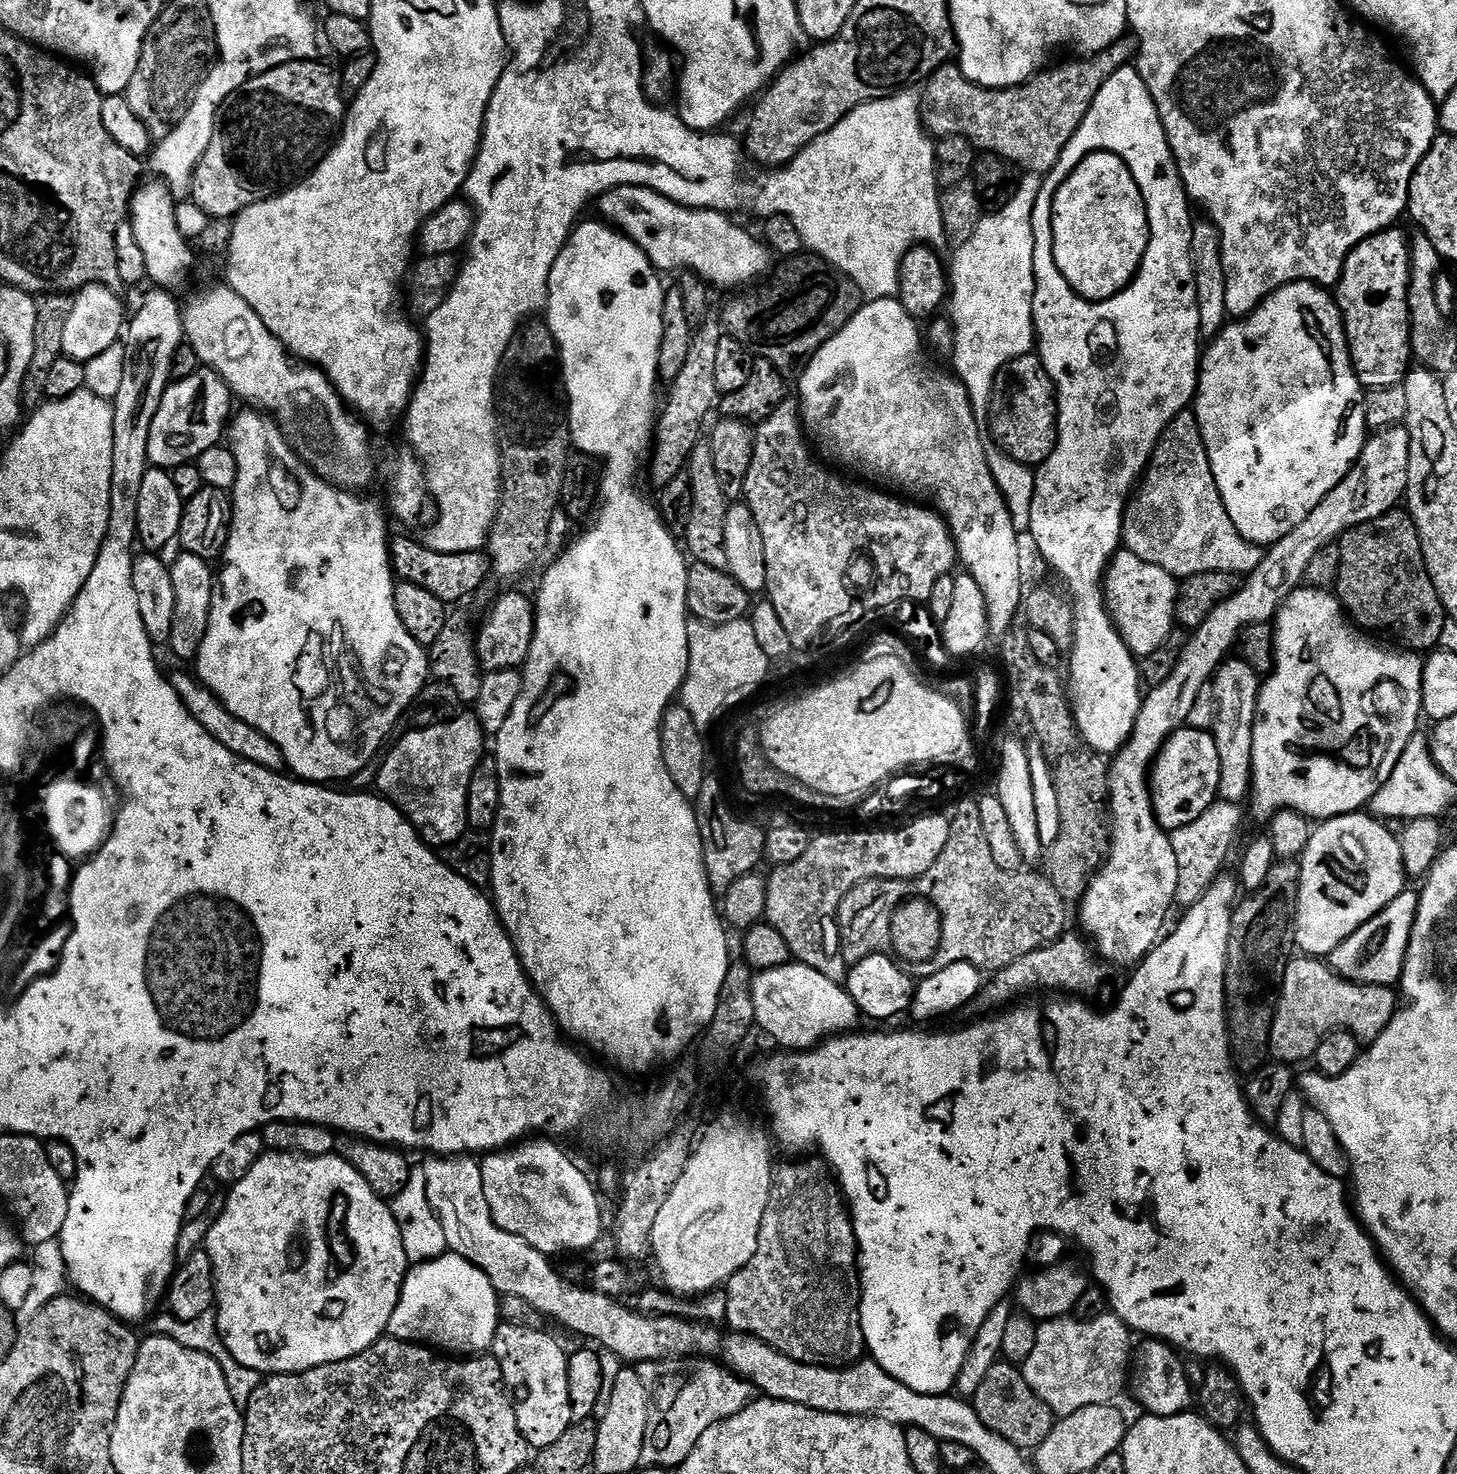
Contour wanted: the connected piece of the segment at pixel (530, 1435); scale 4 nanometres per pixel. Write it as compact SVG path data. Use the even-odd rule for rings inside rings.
M501 1323L492 1333L491 1355L502 1366L504 1386L516 1406L518 1430L529 1449L554 1446L573 1424L568 1381L569 1353L547 1331L526 1330L526 1326Z

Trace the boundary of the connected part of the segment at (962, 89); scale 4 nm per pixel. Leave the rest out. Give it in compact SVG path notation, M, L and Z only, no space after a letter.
M1125 38L1114 42L1106 50L1095 56L1075 58L1069 64L1057 63L1039 72L1027 84L1016 88L983 88L970 82L960 72L955 63L949 62L933 72L922 88L922 115L924 126L933 137L964 136L981 153L1000 156L1009 165L1021 164L1028 174L1045 174L1060 160L1060 155L1068 148L1068 143L1076 136L1079 128L1085 127L1084 119L1092 108L1097 94L1119 68L1131 65L1138 51L1135 39Z

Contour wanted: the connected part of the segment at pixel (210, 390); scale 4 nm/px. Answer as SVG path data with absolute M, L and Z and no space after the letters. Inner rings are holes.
M201 366L190 378L169 383L162 394L162 406L154 414L154 426L150 426L149 465L171 470L199 461L203 452L217 447L223 436L225 439L234 412L232 400L232 389L213 368Z

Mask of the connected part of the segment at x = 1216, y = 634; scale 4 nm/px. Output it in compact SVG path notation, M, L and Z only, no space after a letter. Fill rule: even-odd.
M1407 427L1382 428L1373 431L1364 443L1364 449L1360 455L1360 463L1355 464L1306 514L1306 522L1286 538L1282 538L1276 544L1267 549L1264 558L1253 572L1247 573L1248 580L1239 585L1226 602L1222 602L1189 635L1188 644L1182 650L1178 666L1174 666L1174 674L1162 682L1162 686L1148 688L1140 705L1140 713L1134 722L1134 730L1123 748L1111 757L1108 769L1108 806L1110 809L1110 847L1108 858L1100 865L1095 876L1088 884L1084 892L1083 900L1079 901L1080 920L1084 923L1083 931L1090 937L1095 949L1113 966L1119 964L1132 964L1136 966L1144 957L1160 943L1162 933L1165 931L1164 923L1168 920L1168 911L1176 904L1176 891L1178 890L1178 857L1174 854L1171 835L1156 821L1156 811L1152 805L1152 789L1150 787L1150 773L1156 762L1157 756L1164 749L1164 744L1180 728L1185 727L1190 718L1190 712L1195 709L1195 702L1202 688L1215 677L1217 670L1225 660L1229 659L1228 652L1237 647L1238 641L1244 635L1244 631L1255 624L1267 624L1275 621L1280 607L1288 601L1288 596L1305 583L1310 562L1314 562L1314 554L1318 550L1333 547L1345 532L1352 528L1362 526L1382 514L1393 511L1396 504L1405 499L1408 490L1408 471L1410 470L1410 434Z

